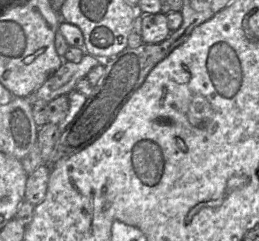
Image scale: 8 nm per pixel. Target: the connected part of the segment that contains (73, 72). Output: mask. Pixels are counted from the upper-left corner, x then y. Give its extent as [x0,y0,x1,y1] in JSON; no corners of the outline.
[23,53,109,102]

